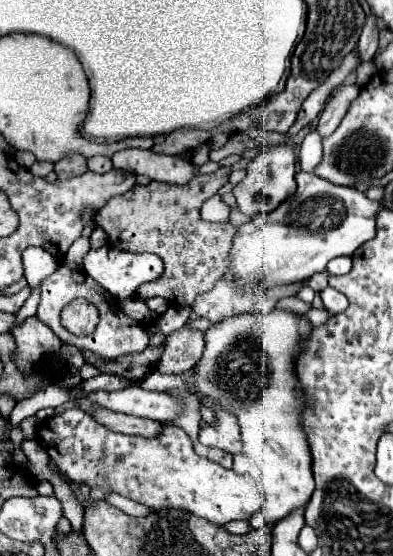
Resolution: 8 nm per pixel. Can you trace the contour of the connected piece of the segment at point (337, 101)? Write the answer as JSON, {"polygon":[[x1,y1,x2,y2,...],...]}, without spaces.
{"polygon":[[343,84,343,86,329,98,325,110,323,110,321,116,319,116,319,124,317,124,317,132,319,132,321,138,327,138,327,136,331,136,331,134,337,130,337,126,339,126,339,122,343,120,347,108,349,108,349,104,351,104,351,100,355,100,357,94,359,94,359,88,357,88,355,84,351,84,351,86,345,86,345,84]]}

